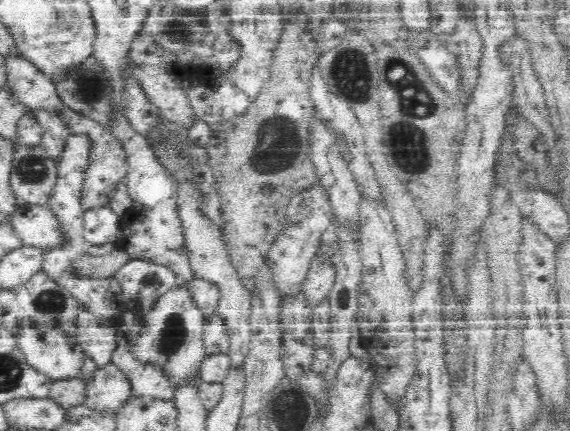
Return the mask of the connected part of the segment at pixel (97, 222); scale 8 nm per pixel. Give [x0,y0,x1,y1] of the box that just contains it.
[84,205,123,244]

